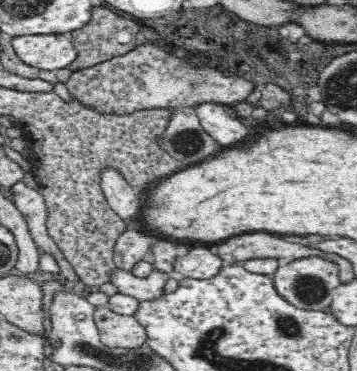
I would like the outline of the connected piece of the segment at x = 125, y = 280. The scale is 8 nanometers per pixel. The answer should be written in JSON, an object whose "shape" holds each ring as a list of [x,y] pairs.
{"shape":[[[113,268],[109,274],[109,282],[117,287],[117,292],[134,296],[137,300],[155,300],[163,293],[163,286],[170,274],[157,268],[147,277],[135,276],[129,270]]]}

